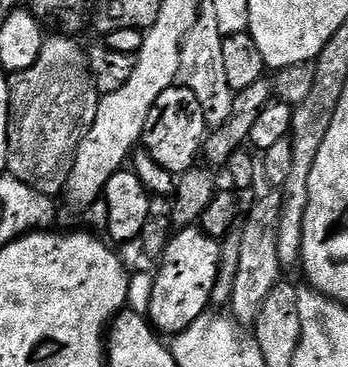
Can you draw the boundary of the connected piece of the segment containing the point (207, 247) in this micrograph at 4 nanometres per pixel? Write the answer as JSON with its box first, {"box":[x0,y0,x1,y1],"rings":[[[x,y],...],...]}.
{"box":[147,227,223,333],"rings":[[[202,227],[180,228],[170,237],[164,251],[159,272],[154,273],[153,294],[149,298],[147,316],[160,333],[184,332],[197,318],[201,318],[212,307],[211,295],[217,286],[219,263],[223,253],[220,241],[206,236]]]}

